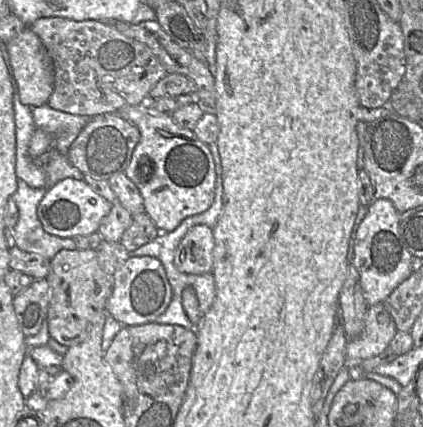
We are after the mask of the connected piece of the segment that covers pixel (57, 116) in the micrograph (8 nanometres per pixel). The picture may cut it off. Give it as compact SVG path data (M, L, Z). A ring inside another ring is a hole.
M43 105L31 108L34 123L52 137L52 147L61 155L67 156L74 140L93 117L78 116L57 111Z

